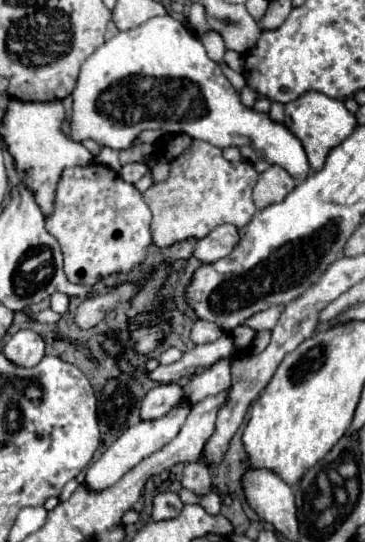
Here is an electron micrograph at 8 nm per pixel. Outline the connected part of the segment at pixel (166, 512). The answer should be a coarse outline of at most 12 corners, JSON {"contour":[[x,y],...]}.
{"contour":[[177,493],[153,497],[151,521],[175,519],[181,503]]}

